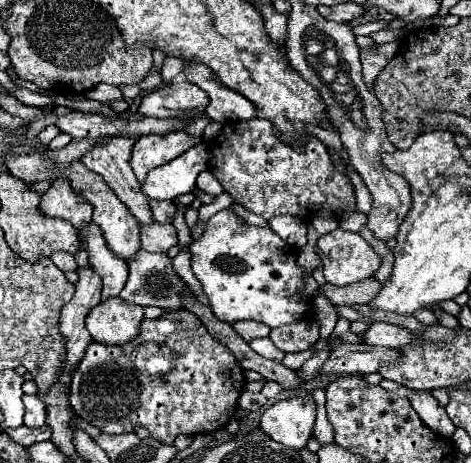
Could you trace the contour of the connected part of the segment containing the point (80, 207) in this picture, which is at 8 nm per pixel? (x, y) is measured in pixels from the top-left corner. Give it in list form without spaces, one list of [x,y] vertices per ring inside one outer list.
[[[55,179],[49,191],[41,197],[41,211],[47,217],[59,217],[71,221],[77,229],[85,229],[87,223],[91,223],[93,205],[73,191],[69,179]]]

